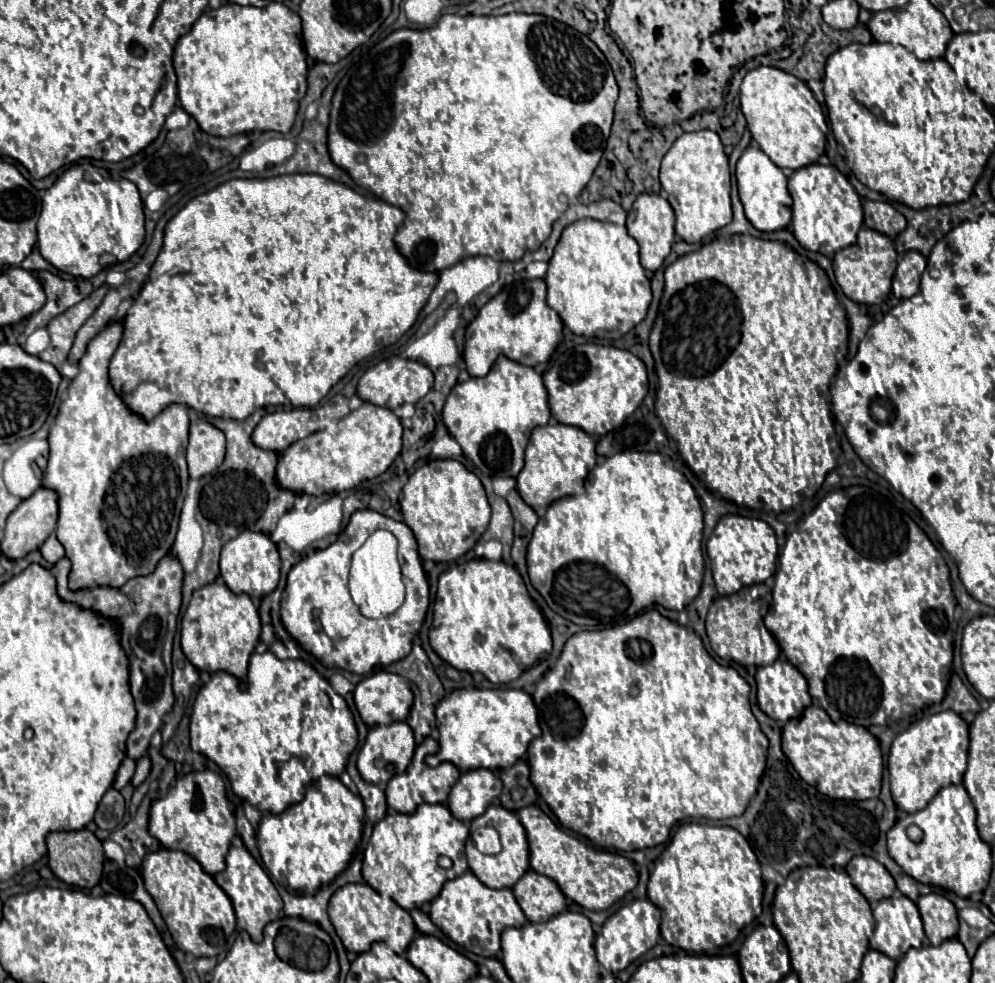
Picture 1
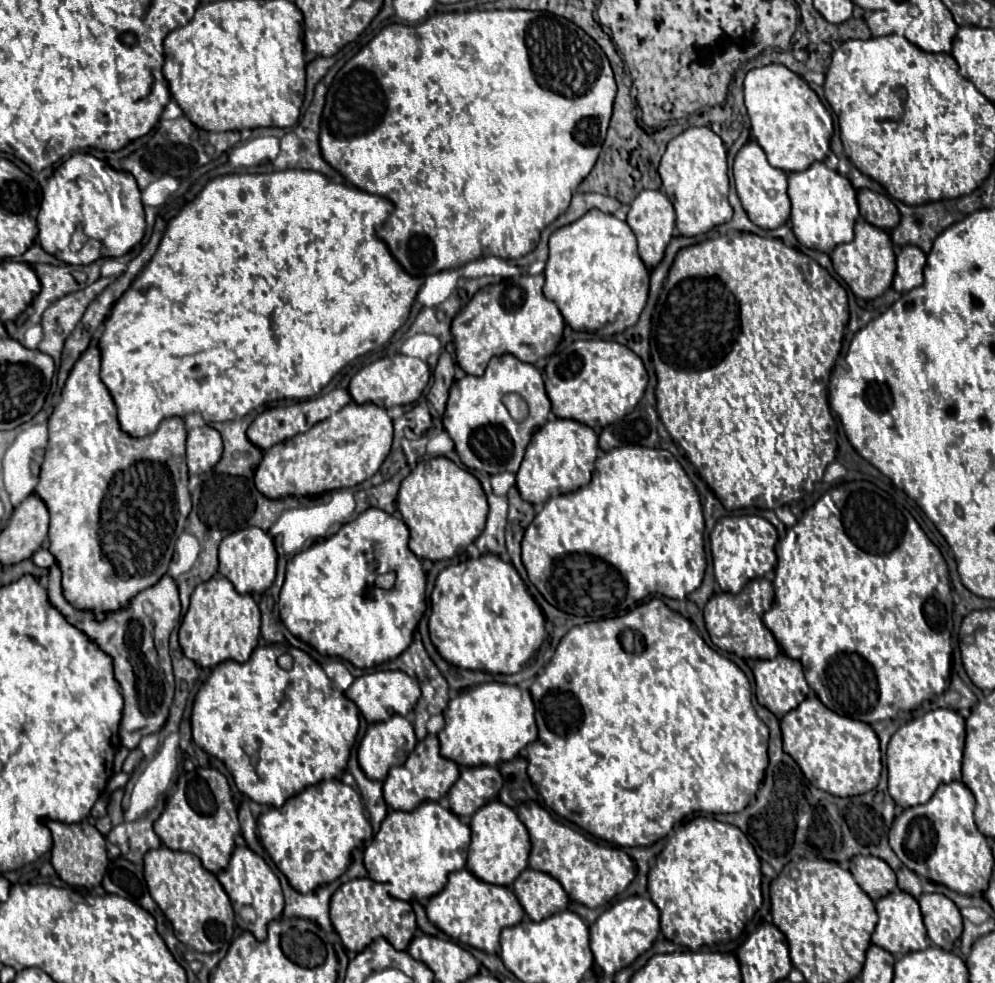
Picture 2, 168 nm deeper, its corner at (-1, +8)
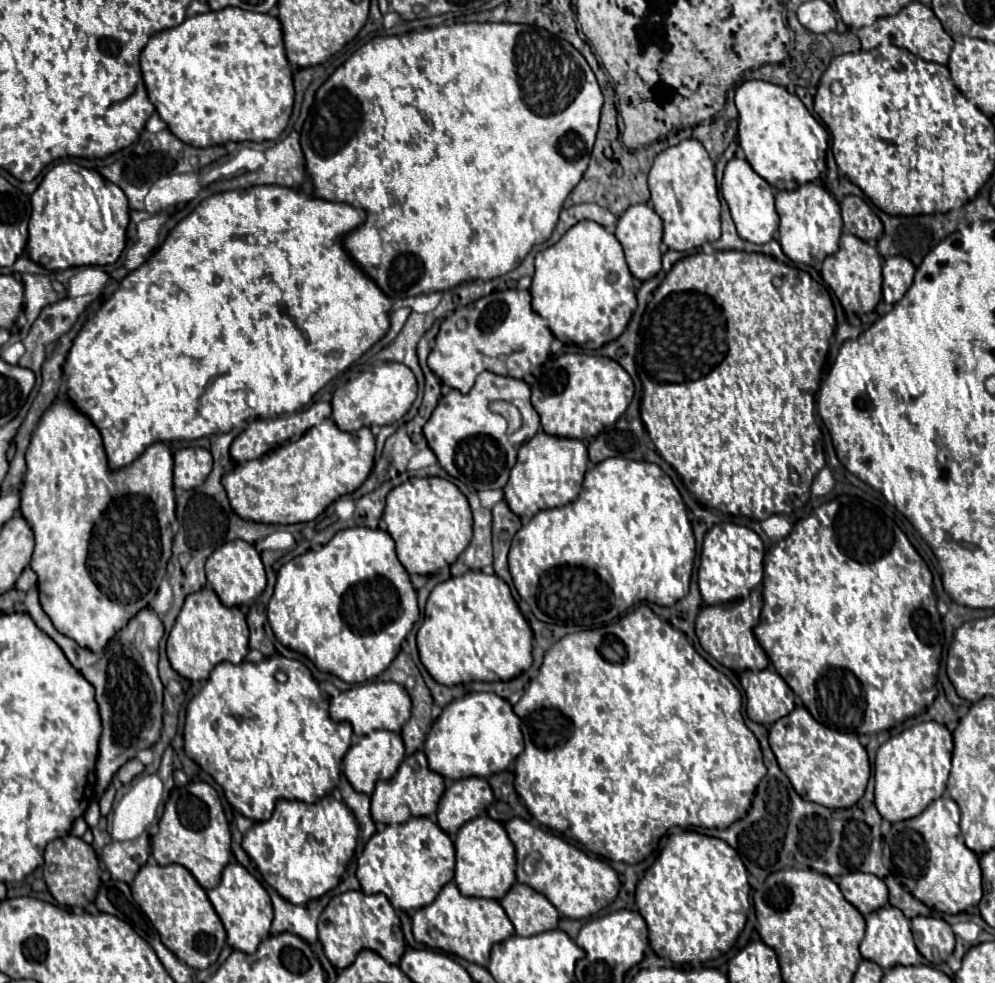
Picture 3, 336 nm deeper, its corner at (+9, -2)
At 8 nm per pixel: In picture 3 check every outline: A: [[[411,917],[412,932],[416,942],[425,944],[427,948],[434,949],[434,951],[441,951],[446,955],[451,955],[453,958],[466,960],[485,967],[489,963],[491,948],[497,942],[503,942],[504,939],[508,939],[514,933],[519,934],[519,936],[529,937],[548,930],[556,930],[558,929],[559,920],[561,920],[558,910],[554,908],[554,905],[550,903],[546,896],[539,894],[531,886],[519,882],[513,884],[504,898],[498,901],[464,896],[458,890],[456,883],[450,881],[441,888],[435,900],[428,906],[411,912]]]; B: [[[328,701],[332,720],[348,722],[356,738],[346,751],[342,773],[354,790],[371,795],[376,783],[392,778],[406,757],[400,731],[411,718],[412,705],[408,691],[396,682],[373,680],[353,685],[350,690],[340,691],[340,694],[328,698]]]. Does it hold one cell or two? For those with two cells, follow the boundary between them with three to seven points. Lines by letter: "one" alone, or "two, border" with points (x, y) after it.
A: two, border (499, 901), (507, 917), (515, 932)
B: two, border (399, 733), (387, 729), (375, 729), (356, 738)

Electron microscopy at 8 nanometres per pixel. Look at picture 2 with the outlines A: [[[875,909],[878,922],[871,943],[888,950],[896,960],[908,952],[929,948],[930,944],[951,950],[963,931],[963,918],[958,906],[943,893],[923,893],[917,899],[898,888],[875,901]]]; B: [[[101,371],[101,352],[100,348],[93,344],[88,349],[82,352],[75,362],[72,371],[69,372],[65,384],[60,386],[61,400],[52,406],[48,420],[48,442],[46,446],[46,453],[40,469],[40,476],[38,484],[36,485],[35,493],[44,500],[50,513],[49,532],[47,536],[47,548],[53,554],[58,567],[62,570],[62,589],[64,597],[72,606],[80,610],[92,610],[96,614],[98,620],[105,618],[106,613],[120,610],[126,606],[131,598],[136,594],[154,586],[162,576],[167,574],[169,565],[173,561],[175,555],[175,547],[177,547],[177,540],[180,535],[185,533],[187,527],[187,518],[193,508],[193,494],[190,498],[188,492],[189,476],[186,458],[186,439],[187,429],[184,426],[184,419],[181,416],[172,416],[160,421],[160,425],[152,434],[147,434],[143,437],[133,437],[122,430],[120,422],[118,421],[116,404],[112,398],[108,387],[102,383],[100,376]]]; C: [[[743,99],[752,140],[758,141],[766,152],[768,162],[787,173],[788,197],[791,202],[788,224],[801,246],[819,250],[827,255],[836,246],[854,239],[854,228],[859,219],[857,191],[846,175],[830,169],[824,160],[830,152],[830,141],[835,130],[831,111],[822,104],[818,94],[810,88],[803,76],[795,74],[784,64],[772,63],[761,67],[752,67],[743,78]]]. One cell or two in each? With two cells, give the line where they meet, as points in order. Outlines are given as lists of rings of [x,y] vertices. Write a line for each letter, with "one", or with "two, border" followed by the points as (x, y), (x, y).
A: two, border (917, 899), (926, 936), (930, 943)
B: one
C: two, border (823, 161), (817, 160), (804, 169), (787, 173)

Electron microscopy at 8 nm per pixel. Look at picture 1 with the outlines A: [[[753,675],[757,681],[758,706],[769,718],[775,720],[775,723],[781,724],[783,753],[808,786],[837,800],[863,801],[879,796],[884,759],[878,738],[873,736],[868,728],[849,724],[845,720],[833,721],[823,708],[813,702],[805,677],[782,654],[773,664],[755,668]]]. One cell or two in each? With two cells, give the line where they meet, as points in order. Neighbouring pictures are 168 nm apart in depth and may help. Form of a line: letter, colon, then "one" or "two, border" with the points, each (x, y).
A: two, border (814, 703), (810, 704), (799, 715), (781, 724)

